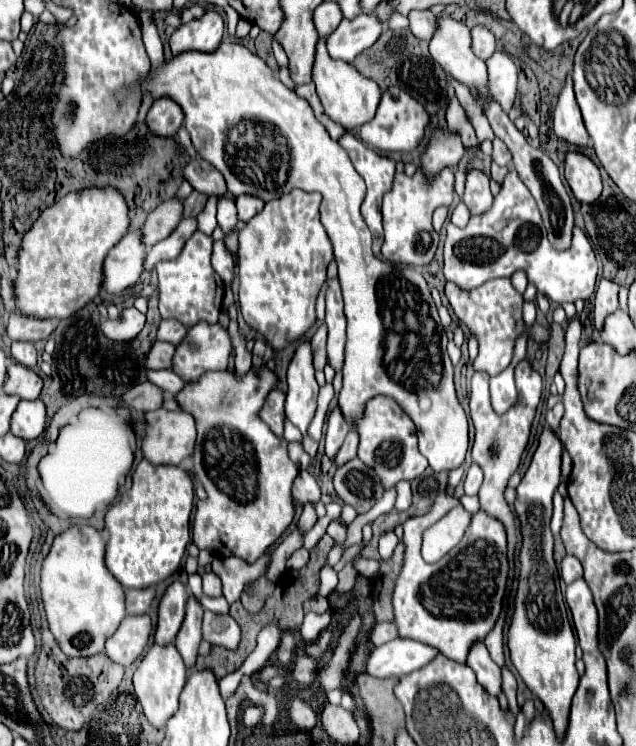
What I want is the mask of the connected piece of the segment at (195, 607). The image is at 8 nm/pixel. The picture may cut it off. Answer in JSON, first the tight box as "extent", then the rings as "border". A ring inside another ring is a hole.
{"extent":[176,596,204,672],"border":[[[190,596],[188,606],[186,606],[184,624],[176,636],[176,650],[184,658],[188,672],[192,672],[192,668],[196,666],[198,646],[202,642],[202,612],[204,612],[202,606],[194,600],[194,596]]]}

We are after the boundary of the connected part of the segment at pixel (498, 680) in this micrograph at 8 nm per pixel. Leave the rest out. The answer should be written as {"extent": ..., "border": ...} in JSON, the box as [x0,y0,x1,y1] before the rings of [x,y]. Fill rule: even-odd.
{"extent":[466,642,502,698],"border":[[[476,642],[476,646],[472,646],[466,664],[476,672],[476,678],[486,688],[486,692],[498,698],[498,694],[502,692],[502,668],[494,664],[482,642]]]}

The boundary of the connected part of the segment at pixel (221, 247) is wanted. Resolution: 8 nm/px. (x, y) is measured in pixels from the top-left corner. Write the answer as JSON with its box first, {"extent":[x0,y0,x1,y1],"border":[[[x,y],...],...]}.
{"extent":[212,240,234,284],"border":[[[224,240],[214,242],[214,252],[212,252],[212,268],[216,270],[216,274],[230,284],[234,278],[234,264],[232,264],[232,256],[224,244]]]}

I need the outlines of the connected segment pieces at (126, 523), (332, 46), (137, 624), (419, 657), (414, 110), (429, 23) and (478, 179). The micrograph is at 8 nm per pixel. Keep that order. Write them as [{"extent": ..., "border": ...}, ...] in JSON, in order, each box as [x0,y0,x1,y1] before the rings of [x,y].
[{"extent":[106,460,194,588],"border":[[[142,460],[132,474],[128,500],[114,504],[106,512],[110,532],[106,546],[106,566],[124,588],[148,588],[170,578],[182,562],[192,542],[190,516],[194,510],[194,482],[180,466],[154,466]]]},{"extent":[326,16,384,62],"border":[[[358,16],[354,20],[342,20],[340,26],[326,38],[328,54],[334,60],[354,62],[354,58],[370,48],[382,34],[384,24],[374,16]]]},{"extent":[106,614,152,664],"border":[[[148,614],[142,616],[126,616],[120,628],[108,638],[106,654],[122,664],[132,664],[146,648],[152,634],[152,620]]]},{"extent":[366,638,438,678],"border":[[[396,638],[388,644],[372,646],[366,672],[376,678],[402,678],[414,670],[424,668],[432,662],[432,658],[438,656],[436,648],[410,638]]]},{"extent":[360,86,430,152],"border":[[[392,86],[382,94],[382,102],[378,106],[376,116],[360,128],[360,138],[374,150],[382,152],[414,152],[430,126],[430,114],[426,108],[414,100],[406,90]]]},{"extent":[408,10,436,40],"border":[[[412,10],[408,14],[410,20],[410,30],[416,38],[420,40],[430,40],[434,30],[436,30],[436,16],[428,10]]]},{"extent":[462,170,492,214],"border":[[[468,170],[466,174],[466,192],[462,196],[462,202],[468,206],[470,214],[482,214],[492,206],[492,194],[490,194],[490,178],[480,170]]]}]

